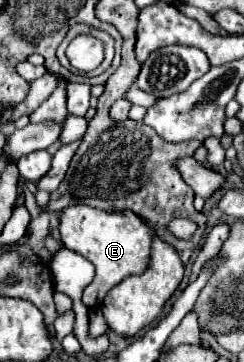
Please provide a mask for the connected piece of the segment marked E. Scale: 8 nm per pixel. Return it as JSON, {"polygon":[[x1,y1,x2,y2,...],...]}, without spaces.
{"polygon":[[69,206,61,214,61,242,73,250,85,256,89,262,95,264,97,274,95,280,87,286,83,292,83,304,87,308,99,308,105,300,105,294,123,278,141,274,149,266,149,254,151,254,151,242,155,236,155,228,151,228,141,216,133,212,105,212,89,206]]}

